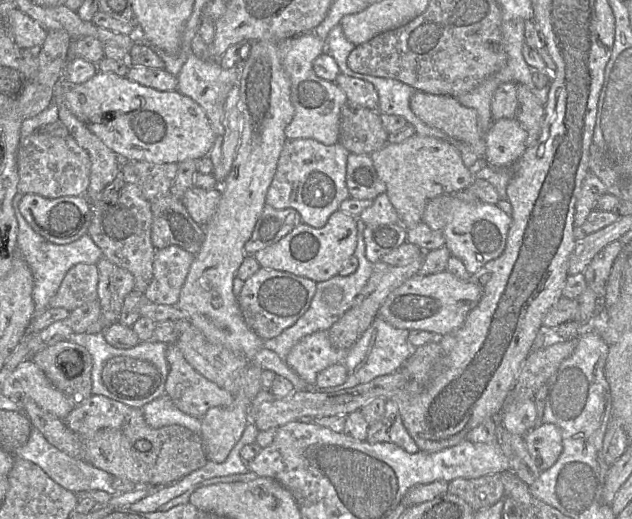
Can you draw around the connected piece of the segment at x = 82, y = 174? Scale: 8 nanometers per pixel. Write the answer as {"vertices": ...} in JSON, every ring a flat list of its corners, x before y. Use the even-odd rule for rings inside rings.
{"vertices":[[38,132,22,138,17,152,19,182,17,190,21,194,35,194,48,199,63,196,86,196,91,172,91,159,69,134,56,137]]}

